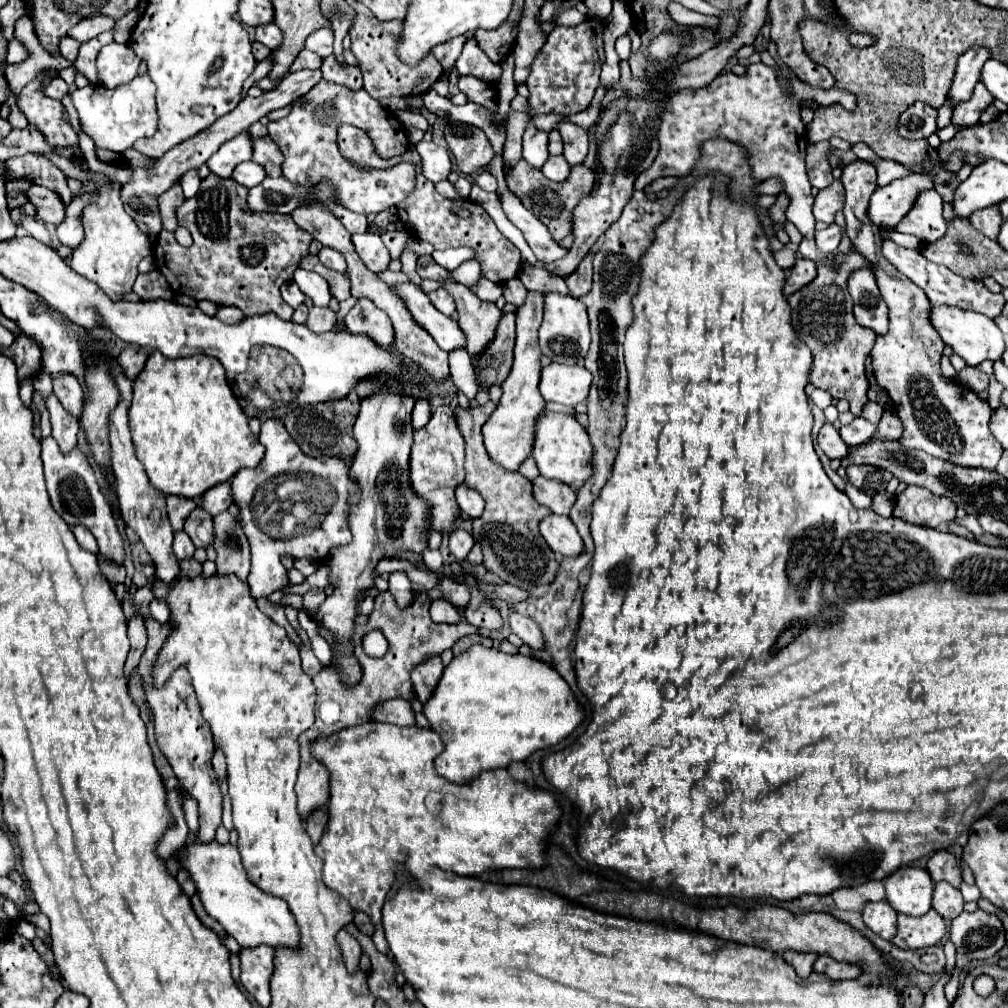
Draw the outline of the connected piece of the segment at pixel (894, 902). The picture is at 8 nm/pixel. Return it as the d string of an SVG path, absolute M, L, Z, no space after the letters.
M903 866L885 880L885 892L893 910L909 916L923 916L931 910L933 880L923 868Z

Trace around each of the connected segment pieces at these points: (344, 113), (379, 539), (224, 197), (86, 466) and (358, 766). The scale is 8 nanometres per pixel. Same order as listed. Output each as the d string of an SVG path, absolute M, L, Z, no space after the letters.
M321 80L315 88L311 88L311 92L291 102L289 116L267 124L269 138L279 146L285 158L283 176L311 188L317 188L319 184L331 184L335 202L359 214L383 212L403 202L415 190L415 164L399 162L395 168L383 170L355 166L339 152L337 146L337 128L343 122L365 130L373 140L375 150L383 158L403 154L409 148L405 126L393 116L391 110L383 108L375 98L371 98L365 88L349 90L345 86Z
M385 386L361 400L361 410L355 422L355 438L359 442L359 450L355 454L355 462L351 464L351 478L361 484L361 498L349 500L349 528L353 540L331 550L327 566L331 568L331 584L335 586L335 592L327 596L327 600L317 610L319 624L333 630L343 644L333 662L341 670L345 684L355 684L361 680L361 668L353 658L349 646L359 590L373 586L375 564L381 558L391 556L395 548L411 548L419 554L427 548L427 532L423 532L427 508L423 508L423 500L419 500L411 492L411 484L407 484L407 460L413 440L413 404L415 398L411 394L401 394L399 390L391 390Z
M209 174L203 182L199 192L185 200L177 208L177 222L179 226L187 228L193 236L193 244L189 248L183 248L175 240L175 232L163 230L157 236L157 244L153 246L153 258L157 270L167 278L169 286L177 294L187 294L195 300L211 300L215 304L235 304L243 310L245 316L255 316L263 312L275 312L283 320L291 320L293 308L287 306L279 294L279 288L283 282L291 280L299 260L307 256L311 236L309 232L301 230L289 214L255 214L247 210L247 188L235 184L233 178L219 178L215 174Z
M53 436L43 438L43 440L41 440L41 446L43 446L41 458L43 458L43 466L45 466L47 492L49 492L53 510L55 510L69 526L77 526L77 524L87 526L87 528L93 532L93 536L97 538L99 552L101 552L105 558L115 560L115 562L121 564L123 558L125 558L123 540L121 540L121 536L119 536L115 518L113 518L113 514L111 514L111 506L107 504L105 496L101 494L99 484L97 484L97 480L95 480L95 474L93 474L93 470L91 470L91 464L87 462L87 458L85 458L77 448L75 448L75 452L61 454L61 452L59 452L59 446L57 446L57 442L55 442Z
M365 722L365 724L349 726L349 728L343 728L341 732L335 732L335 734L329 734L329 736L319 736L311 744L311 754L317 758L317 762L321 762L329 770L329 786L331 786L331 796L329 796L329 804L327 804L329 822L325 826L321 842L315 846L315 854L323 860L323 882L331 890L339 892L351 904L353 910L361 910L361 912L369 914L369 918L375 926L373 942L375 942L375 948L381 954L389 952L387 940L385 940L383 930L381 930L381 908L383 908L383 902L385 902L385 894L389 892L389 888L395 880L397 866L407 864L405 860L409 856L417 858L417 862L411 862L411 870L425 870L429 866L437 866L437 868L443 868L447 872L455 872L459 876L473 876L473 874L477 876L477 874L483 874L487 870L501 870L501 868L543 868L545 866L545 838L561 816L561 810L559 810L557 802L553 800L553 796L549 792L539 790L539 794L537 794L537 790L531 790L523 782L513 780L507 774L507 770L503 768L483 771L468 784L453 784L449 780L445 780L433 768L433 760L441 750L443 750L443 742L439 740L439 734L435 734L431 730L417 728L417 726L395 726L395 724L383 724L383 722Z

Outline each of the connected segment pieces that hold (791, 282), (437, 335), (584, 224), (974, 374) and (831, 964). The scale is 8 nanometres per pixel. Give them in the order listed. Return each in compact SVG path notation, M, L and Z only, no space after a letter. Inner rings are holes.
M799 258L795 262L795 266L791 268L787 280L785 280L785 286L783 286L783 294L789 296L793 292L797 292L799 288L803 288L805 284L809 284L817 274L817 264L813 260L805 260L805 258Z
M403 282L403 284L393 284L391 288L407 304L407 310L413 316L413 320L433 336L433 340L439 344L439 348L449 352L453 348L465 346L465 336L463 336L459 324L453 318L441 314L429 302L427 294L421 292L415 284Z
M627 60L621 61L621 86L623 92L631 96L631 102L627 104L627 108L619 114L617 124L611 126L611 130L607 132L607 144L603 144L603 148L599 148L601 160L603 160L603 168L605 174L601 178L599 190L593 190L591 194L587 194L579 206L575 208L575 216L573 216L573 234L575 234L575 242L569 248L571 256L567 256L567 260L557 260L555 264L545 266L549 272L555 272L559 276L567 276L571 274L579 262L583 260L583 256L593 248L593 244L599 240L599 236L621 216L621 210L625 208L625 204L629 202L631 194L633 194L633 182L635 176L643 170L649 168L649 164L655 160L659 144L657 144L657 136L655 136L655 128L659 126L659 112L661 108L657 106L659 102L643 102L641 96L647 92L647 84L649 80L655 76L647 76L647 78L633 78L631 69Z
M967 366L965 370L961 370L961 372L959 372L959 380L961 380L967 388L971 388L973 392L983 392L983 390L987 390L987 386L989 386L989 376L983 374L983 372L979 372L979 370L973 368L973 366Z
M819 956L815 962L815 972L825 974L831 980L845 980L845 978L857 978L861 974L861 968L849 962L837 962L829 956Z

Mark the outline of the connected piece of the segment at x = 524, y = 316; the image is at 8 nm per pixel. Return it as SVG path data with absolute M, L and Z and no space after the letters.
M529 292L523 306L517 310L517 344L515 344L515 362L511 368L511 374L503 382L503 396L495 408L495 412L489 416L489 420L483 424L483 438L485 448L495 460L497 466L501 466L507 472L515 472L519 464L531 454L531 440L533 440L533 424L535 418L543 412L545 400L539 394L539 372L541 372L541 352L537 344L537 330L543 320L543 294Z

